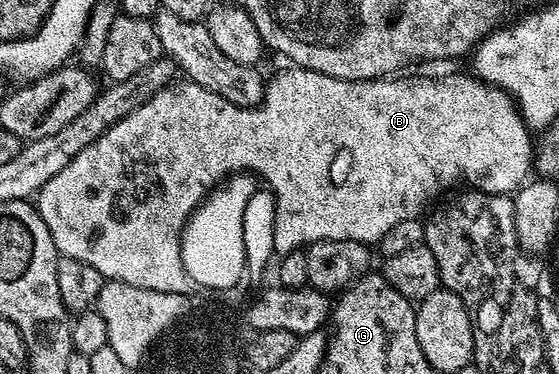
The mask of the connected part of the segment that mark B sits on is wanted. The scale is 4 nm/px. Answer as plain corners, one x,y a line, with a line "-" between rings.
295,65
285,66
285,71
277,73
273,79
267,80
264,88
264,100
257,107
239,107
230,101
226,101
226,97
218,97
218,93
210,93
210,89
202,89
202,85
190,83
187,81
173,81
164,87
158,93
154,93
154,97
150,97
150,101
146,101
138,109
134,109
134,113
130,113
126,117
122,117
122,121
118,121
110,129
106,129
106,133
102,133
102,137
98,137
98,141
94,141
82,149
80,153
60,173
55,174
50,181
46,182
41,188
38,198
35,200
34,206
40,212
42,221
46,221
46,229
50,229
50,237
54,237
54,245
61,255
66,257
74,257
74,261
86,261
86,265
94,265
94,269
98,269
98,273
102,273
105,280
111,281
117,279
126,285
134,285
142,289
154,289
158,293
181,293
185,290
184,286
189,286
190,280
183,269
182,253
180,252
180,239
183,237
184,227
187,225
193,211
199,206
213,189
218,188
231,176
237,173
251,173
257,180
265,179
268,182
267,190
274,196
275,208
275,231
273,233
273,245
277,256
289,255
291,251
299,251
307,248
309,243
317,243
323,239
333,239
334,241
358,241
369,245
379,244
380,238
401,221
410,221
417,218
421,213
420,210
431,201
432,195
436,195
439,191
447,189
451,183
464,183
469,188
485,191
491,195
512,195
524,186
529,178
528,170
531,172
534,167
534,139
530,134
529,127
524,124
524,118
520,116
520,111
516,107
516,103
512,100
512,96
508,95
500,87
494,87
490,83
483,83
481,79
477,79
475,74
468,75
444,75
441,79
400,79
401,77
385,77
383,79
339,79
338,77
330,77
326,73
318,73
311,71
305,67
297,67

